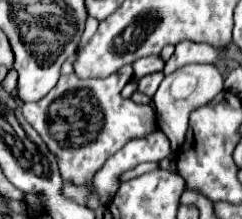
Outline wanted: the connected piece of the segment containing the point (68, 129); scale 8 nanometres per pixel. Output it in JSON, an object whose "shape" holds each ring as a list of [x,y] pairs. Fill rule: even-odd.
{"shape":[[[129,65],[121,67],[105,79],[79,79],[71,73],[67,77],[61,77],[59,83],[41,101],[23,105],[23,117],[33,129],[37,129],[41,139],[47,143],[49,151],[57,157],[63,181],[73,181],[73,185],[85,185],[85,181],[93,181],[93,173],[97,173],[99,165],[103,165],[127,141],[131,141],[133,137],[147,137],[149,133],[153,133],[153,129],[157,129],[155,111],[151,105],[139,105],[131,99],[121,97],[121,89],[131,81],[131,77],[133,69]]]}

